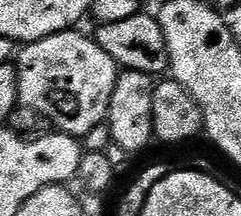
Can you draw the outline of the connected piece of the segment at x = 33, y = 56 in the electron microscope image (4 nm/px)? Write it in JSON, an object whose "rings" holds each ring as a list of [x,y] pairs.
{"rings":[[[79,29],[64,30],[61,34],[46,36],[37,42],[27,43],[18,54],[18,73],[20,76],[21,107],[29,106],[36,114],[49,118],[55,129],[61,134],[83,136],[90,132],[90,128],[98,128],[108,117],[110,100],[114,96],[114,84],[118,77],[116,61],[96,42],[95,37],[79,34]]]}

